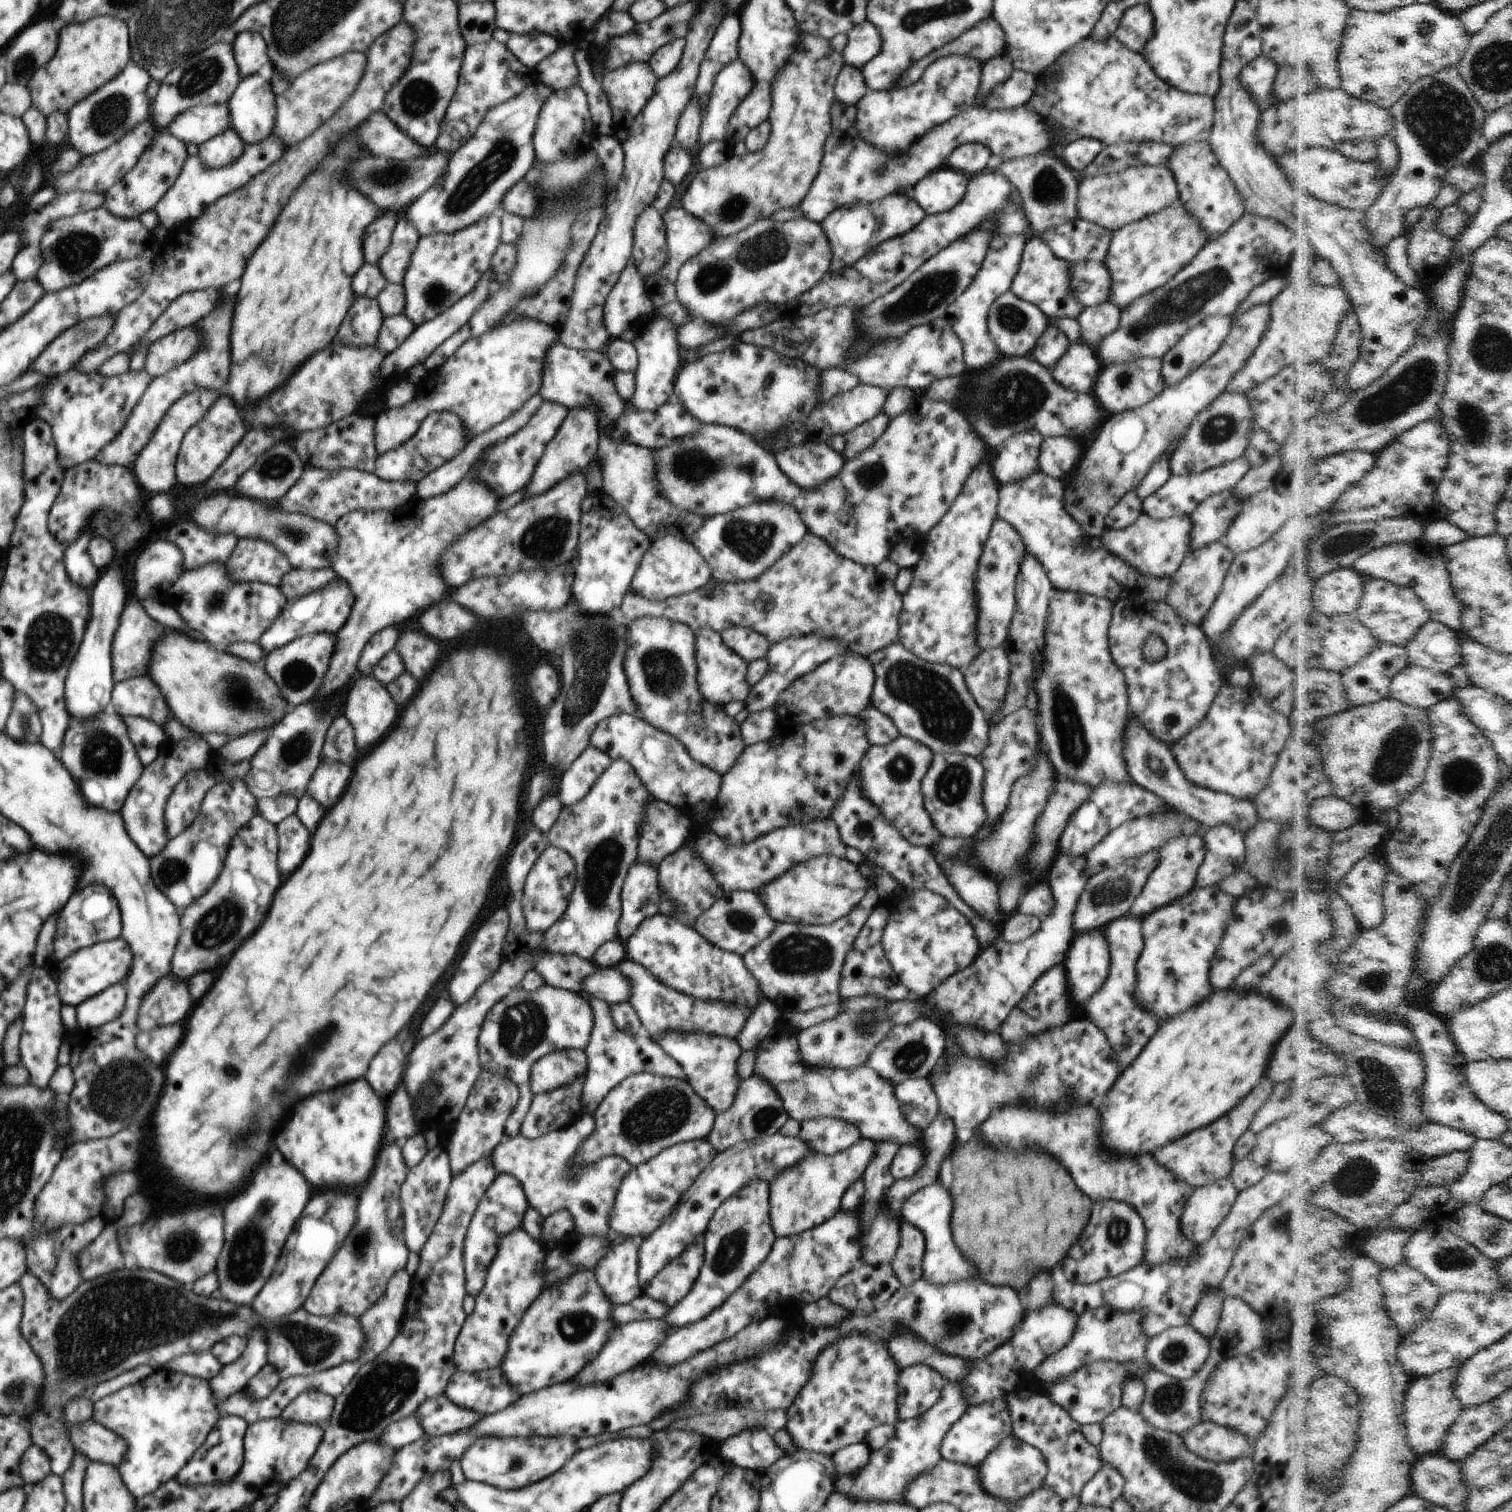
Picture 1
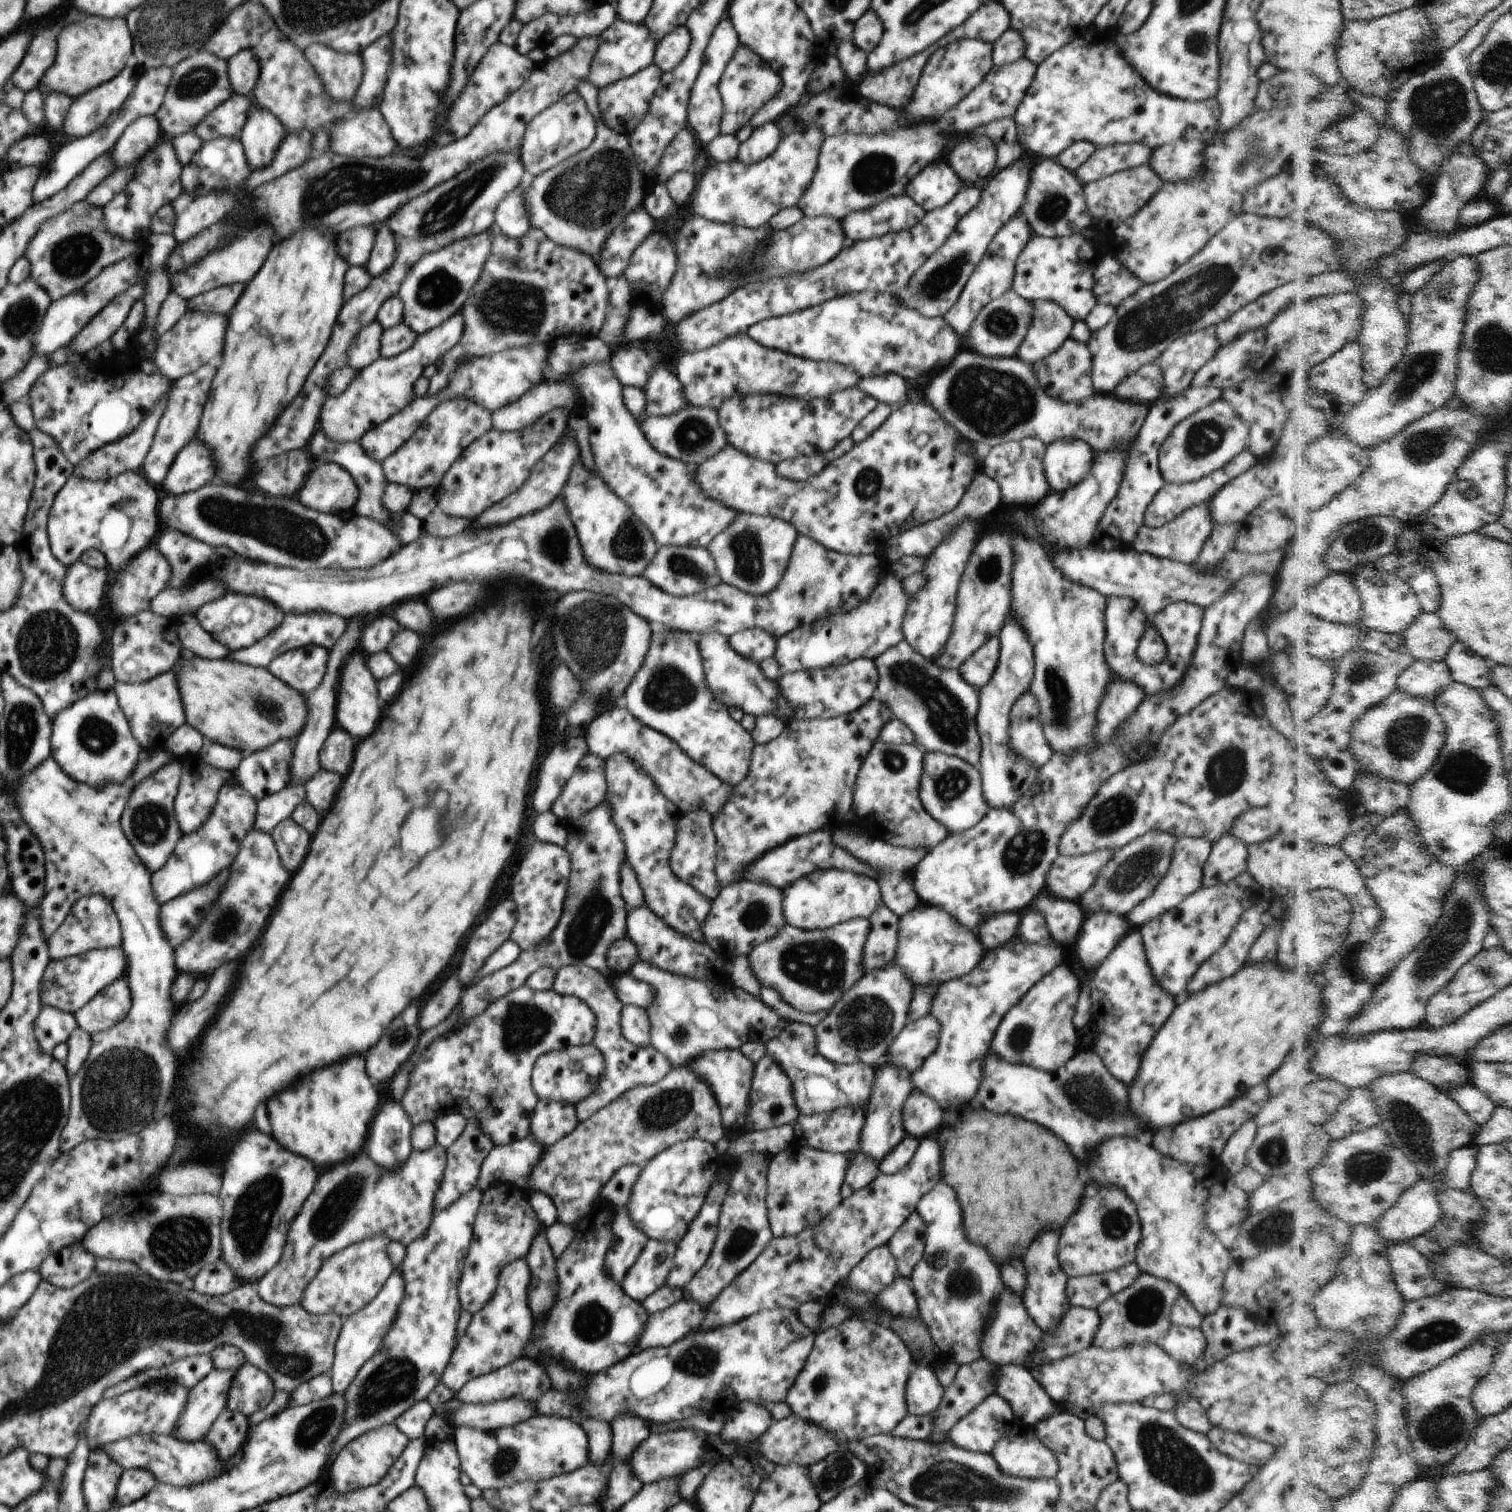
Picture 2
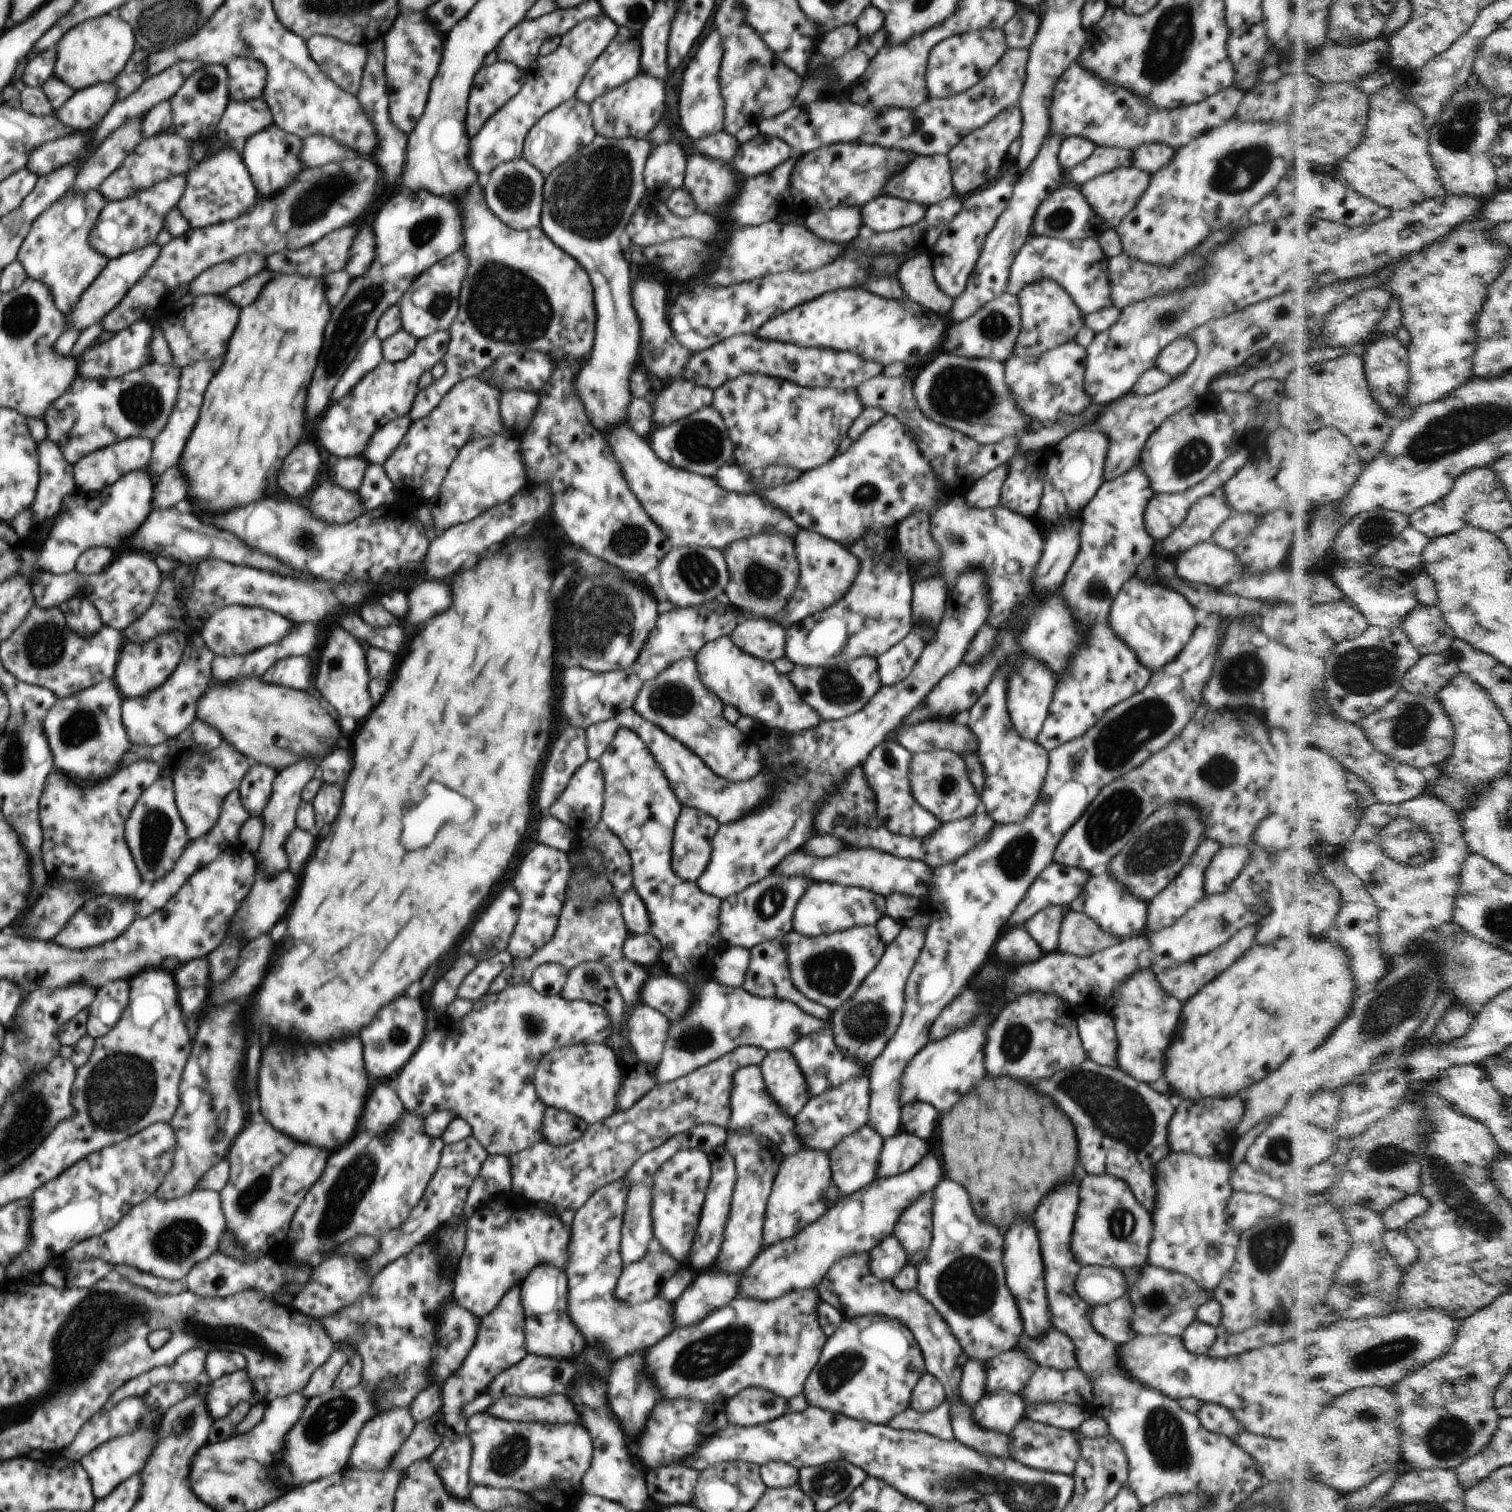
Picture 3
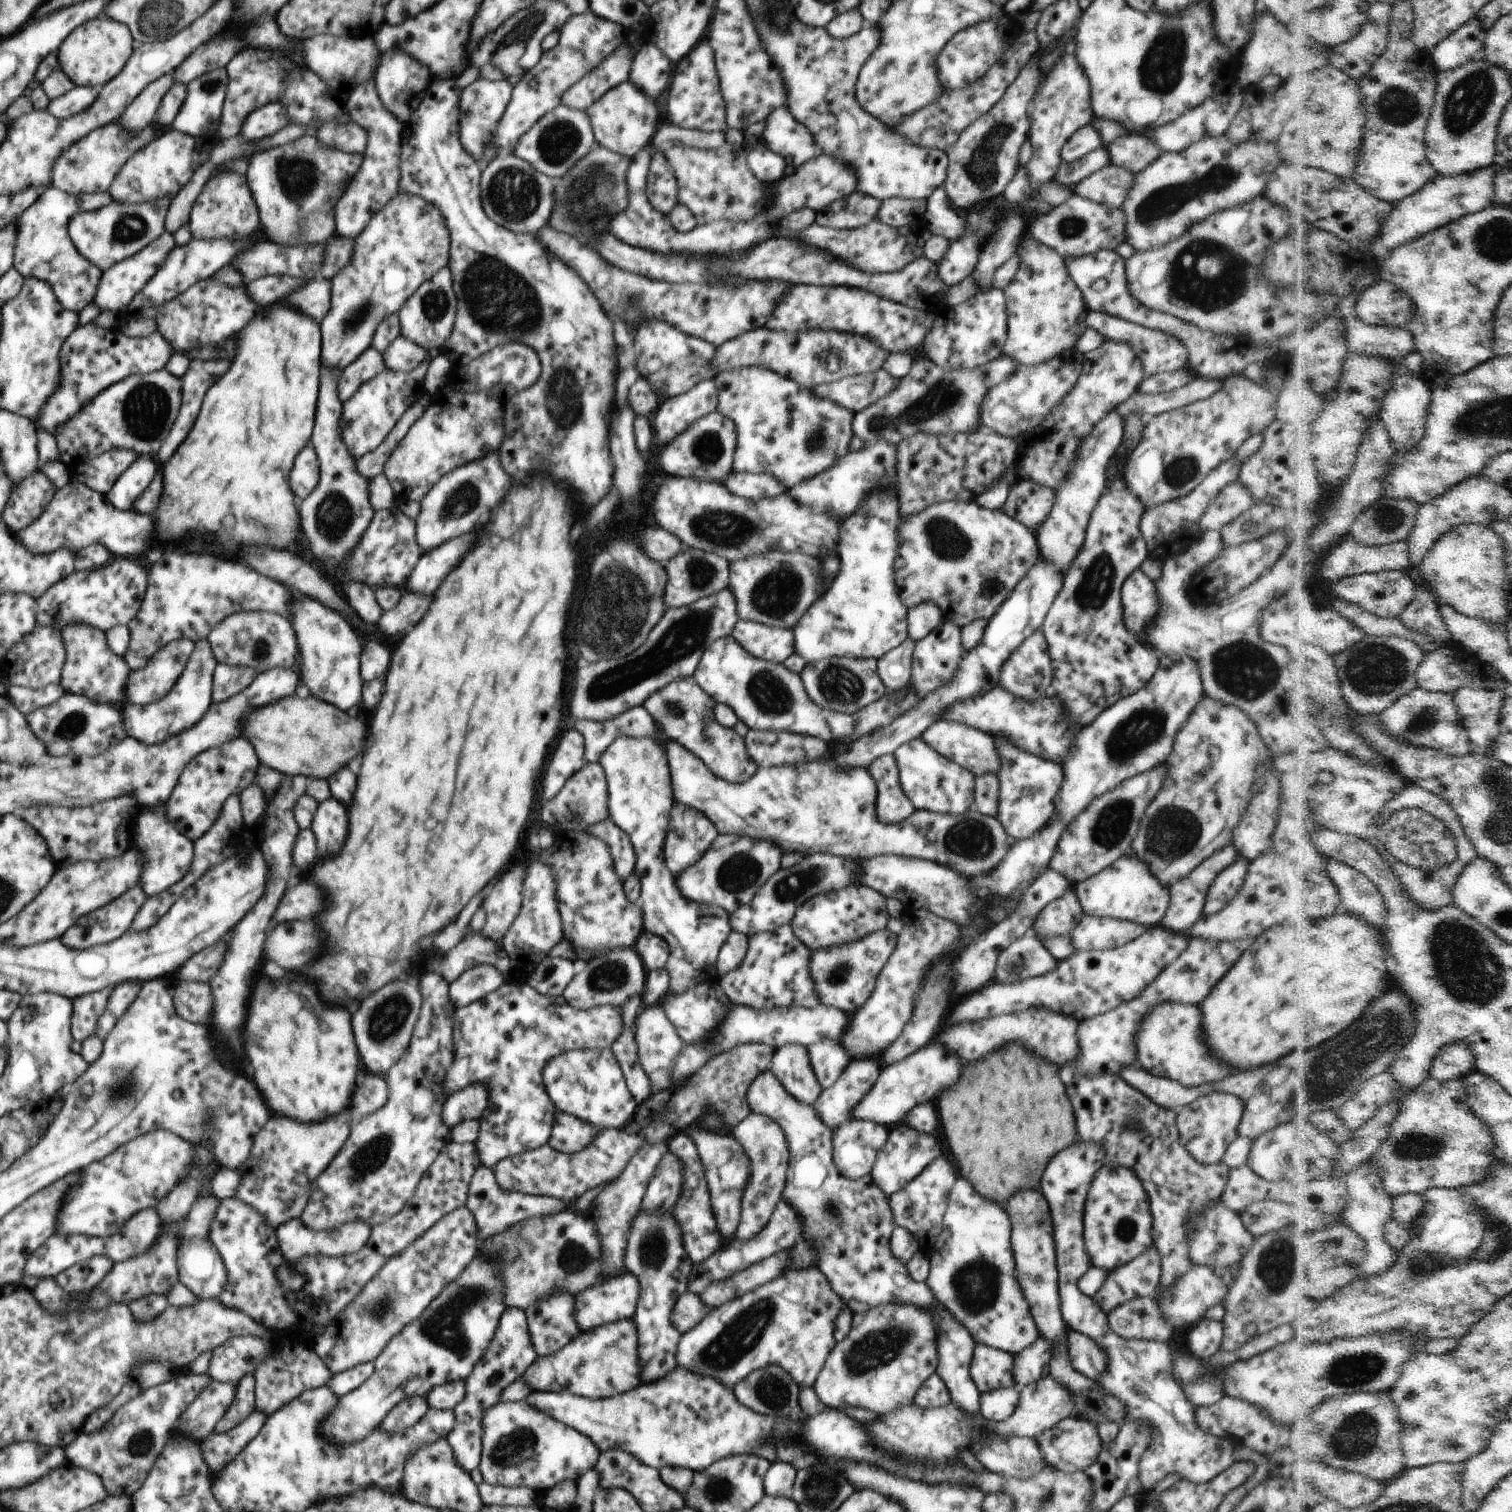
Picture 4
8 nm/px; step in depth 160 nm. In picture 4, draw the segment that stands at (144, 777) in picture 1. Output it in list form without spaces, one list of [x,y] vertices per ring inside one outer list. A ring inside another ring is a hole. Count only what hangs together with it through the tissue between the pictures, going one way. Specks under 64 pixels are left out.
[[[165,804],[153,811],[144,809],[140,812],[135,834],[132,836],[132,844],[143,852],[143,871],[139,885],[148,897],[170,888],[170,884],[182,880],[184,874],[190,870],[193,842],[173,827],[166,816]]]

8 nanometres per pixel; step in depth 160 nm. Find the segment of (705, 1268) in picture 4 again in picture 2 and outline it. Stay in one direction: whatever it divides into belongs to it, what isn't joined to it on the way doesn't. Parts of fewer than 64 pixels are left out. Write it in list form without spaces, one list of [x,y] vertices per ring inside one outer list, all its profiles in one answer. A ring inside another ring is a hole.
[[[792,1144],[772,1156],[767,1172],[766,1204],[774,1237],[797,1235],[806,1226],[818,1224],[832,1208],[837,1208],[843,1199],[841,1186],[850,1159],[848,1153],[831,1153],[810,1147],[800,1147],[794,1152]]]

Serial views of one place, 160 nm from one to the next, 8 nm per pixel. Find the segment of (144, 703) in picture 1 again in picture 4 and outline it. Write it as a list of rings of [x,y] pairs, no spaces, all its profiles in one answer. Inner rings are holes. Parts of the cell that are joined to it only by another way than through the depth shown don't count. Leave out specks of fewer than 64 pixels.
[[[207,639],[195,643],[194,650],[172,690],[159,701],[146,706],[126,703],[123,708],[123,727],[128,737],[135,738],[145,745],[163,743],[168,737],[192,728],[206,714],[213,703],[213,674],[217,665],[216,657]]]

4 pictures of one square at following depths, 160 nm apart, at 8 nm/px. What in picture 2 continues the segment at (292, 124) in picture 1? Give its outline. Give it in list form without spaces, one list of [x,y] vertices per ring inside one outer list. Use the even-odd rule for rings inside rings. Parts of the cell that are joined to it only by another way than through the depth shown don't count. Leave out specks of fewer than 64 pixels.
[[[322,43],[306,47],[306,58],[321,78],[325,93],[335,102],[350,100],[364,74],[362,58],[358,54],[344,54]]]

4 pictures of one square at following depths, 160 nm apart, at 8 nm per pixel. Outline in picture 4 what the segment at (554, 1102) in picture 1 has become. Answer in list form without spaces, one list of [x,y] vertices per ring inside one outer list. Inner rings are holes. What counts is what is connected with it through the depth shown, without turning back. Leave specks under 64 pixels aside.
[[[557,1110],[548,1144],[566,1154],[577,1153],[585,1149],[603,1129]]]

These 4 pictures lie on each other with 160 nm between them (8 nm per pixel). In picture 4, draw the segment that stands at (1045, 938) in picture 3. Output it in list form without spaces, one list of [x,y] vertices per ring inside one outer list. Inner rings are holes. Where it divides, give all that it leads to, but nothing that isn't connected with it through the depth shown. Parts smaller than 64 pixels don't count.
[[[1074,885],[1042,909],[1035,918],[1034,930],[1031,933],[1038,938],[1070,934],[1084,915]]]

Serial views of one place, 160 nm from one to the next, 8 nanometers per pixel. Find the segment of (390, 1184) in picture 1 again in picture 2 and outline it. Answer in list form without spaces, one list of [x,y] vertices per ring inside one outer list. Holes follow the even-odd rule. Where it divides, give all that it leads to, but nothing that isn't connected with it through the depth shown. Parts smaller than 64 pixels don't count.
[[[394,1100],[379,1106],[370,1123],[366,1150],[379,1167],[395,1171],[411,1153],[411,1123],[400,1102]],[[373,1236],[327,1258],[313,1280],[306,1285],[300,1297],[302,1308],[313,1315],[336,1313],[341,1317],[364,1308],[374,1300],[394,1270],[387,1253],[391,1242],[387,1237]]]

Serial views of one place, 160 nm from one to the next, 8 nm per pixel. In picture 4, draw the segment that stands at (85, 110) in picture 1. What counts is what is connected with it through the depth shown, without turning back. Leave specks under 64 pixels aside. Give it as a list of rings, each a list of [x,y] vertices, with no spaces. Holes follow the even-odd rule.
[[[75,86],[70,92],[52,99],[47,110],[54,118],[64,120],[75,114],[88,110],[98,95],[102,86]]]

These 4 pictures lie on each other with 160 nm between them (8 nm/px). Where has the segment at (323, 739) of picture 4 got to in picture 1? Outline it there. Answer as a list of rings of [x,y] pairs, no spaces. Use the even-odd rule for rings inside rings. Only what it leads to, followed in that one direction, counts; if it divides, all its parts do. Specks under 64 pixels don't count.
[[[165,632],[160,646],[156,648],[148,676],[164,693],[175,719],[180,720],[184,727],[202,738],[214,733],[236,738],[250,731],[270,729],[284,716],[287,702],[281,695],[279,686],[270,678],[263,666],[219,651],[204,640],[190,638],[182,633]]]

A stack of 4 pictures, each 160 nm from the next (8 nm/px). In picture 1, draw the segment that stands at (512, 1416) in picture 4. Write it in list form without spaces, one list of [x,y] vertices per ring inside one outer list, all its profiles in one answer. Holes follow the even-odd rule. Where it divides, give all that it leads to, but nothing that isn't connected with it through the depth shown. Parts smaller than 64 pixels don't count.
[[[482,1435],[470,1443],[459,1461],[468,1481],[486,1483],[499,1489],[519,1489],[560,1470],[576,1454],[576,1444],[577,1440],[570,1435],[538,1438]]]

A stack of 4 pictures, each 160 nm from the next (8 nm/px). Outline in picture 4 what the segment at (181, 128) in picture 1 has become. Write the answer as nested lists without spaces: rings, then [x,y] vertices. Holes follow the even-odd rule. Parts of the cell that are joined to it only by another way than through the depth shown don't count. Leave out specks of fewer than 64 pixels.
[[[280,101],[268,103],[245,118],[241,136],[251,142],[261,141],[284,129],[288,124],[286,106]]]

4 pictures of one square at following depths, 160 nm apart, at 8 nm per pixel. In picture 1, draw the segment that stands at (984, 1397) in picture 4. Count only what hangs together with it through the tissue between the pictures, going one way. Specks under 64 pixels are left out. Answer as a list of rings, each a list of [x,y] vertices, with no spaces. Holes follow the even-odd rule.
[[[1004,1398],[970,1405],[966,1412],[950,1427],[941,1442],[942,1458],[970,1466],[980,1466],[999,1442],[1013,1434],[1013,1422]]]

